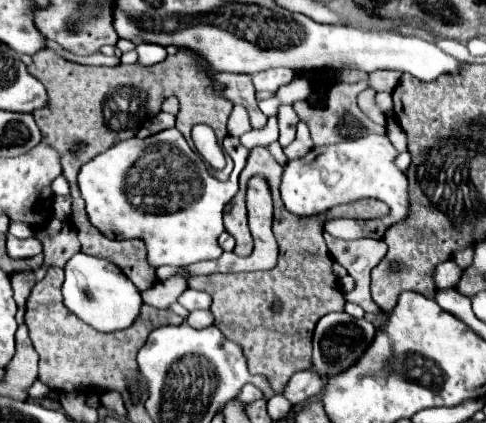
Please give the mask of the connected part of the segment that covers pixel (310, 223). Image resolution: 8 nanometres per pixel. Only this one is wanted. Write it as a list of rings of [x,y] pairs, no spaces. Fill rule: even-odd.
[[[269,182],[271,190],[273,190],[273,234],[279,242],[279,262],[273,270],[263,270],[263,272],[241,272],[241,274],[209,274],[209,276],[195,276],[191,280],[195,290],[203,290],[207,294],[211,294],[213,304],[211,304],[211,312],[215,316],[215,326],[219,326],[219,330],[235,344],[239,344],[243,348],[243,354],[247,358],[247,368],[251,374],[269,374],[269,382],[273,386],[273,390],[277,394],[281,394],[285,390],[285,384],[289,382],[289,378],[299,372],[299,370],[307,370],[311,364],[311,336],[313,336],[313,328],[319,322],[321,316],[329,314],[329,312],[343,312],[345,306],[345,296],[343,296],[343,288],[339,286],[339,280],[335,278],[331,266],[333,266],[333,258],[327,252],[325,240],[323,240],[323,222],[327,218],[333,216],[387,216],[389,208],[387,204],[379,202],[379,200],[359,200],[353,204],[345,204],[345,206],[335,206],[331,210],[325,212],[325,216],[295,216],[291,212],[287,212],[287,208],[281,202],[279,196],[279,182]],[[279,300],[283,304],[283,308],[279,312],[271,310],[271,304]]]

